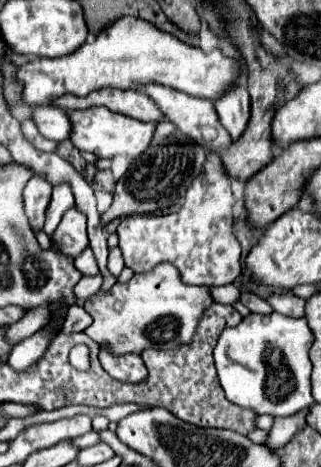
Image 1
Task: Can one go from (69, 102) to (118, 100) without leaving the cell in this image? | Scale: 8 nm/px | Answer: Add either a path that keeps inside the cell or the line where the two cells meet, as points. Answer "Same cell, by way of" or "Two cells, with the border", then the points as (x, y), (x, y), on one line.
Same cell, by way of (94, 100)

